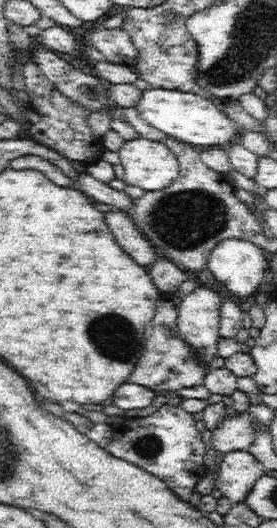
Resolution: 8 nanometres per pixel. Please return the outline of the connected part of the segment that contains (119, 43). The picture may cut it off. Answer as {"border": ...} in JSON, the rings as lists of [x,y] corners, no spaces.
{"border":[[[124,28],[92,30],[86,42],[102,52],[111,63],[124,64],[135,69],[137,62],[137,49]]]}

